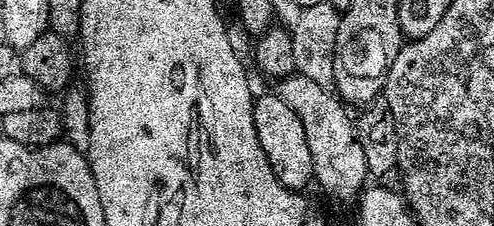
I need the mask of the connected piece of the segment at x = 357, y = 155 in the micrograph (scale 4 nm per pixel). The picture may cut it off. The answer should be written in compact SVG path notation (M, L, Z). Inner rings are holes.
M298 74L280 81L275 95L283 98L283 102L299 114L299 122L303 122L303 134L307 134L307 146L311 149L315 184L325 192L334 192L341 200L349 200L353 195L354 199L366 187L370 174L354 117L349 117L350 109L328 87Z

